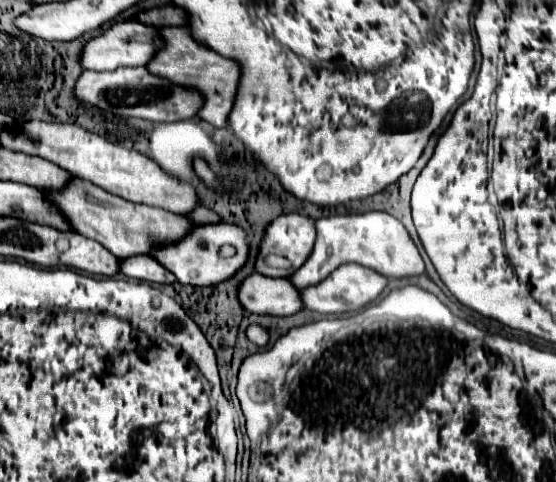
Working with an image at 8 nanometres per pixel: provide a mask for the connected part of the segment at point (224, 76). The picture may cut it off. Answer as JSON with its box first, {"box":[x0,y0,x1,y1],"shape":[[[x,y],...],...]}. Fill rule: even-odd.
{"box":[147,26,239,128],"shape":[[[175,26],[175,28],[161,28],[163,32],[163,52],[157,52],[151,58],[151,64],[147,64],[147,70],[153,76],[171,80],[183,88],[197,90],[203,96],[203,106],[197,112],[197,118],[209,122],[215,128],[223,128],[227,122],[227,116],[233,108],[237,82],[239,82],[239,64],[235,60],[223,58],[217,52],[197,44],[187,26]]]}

